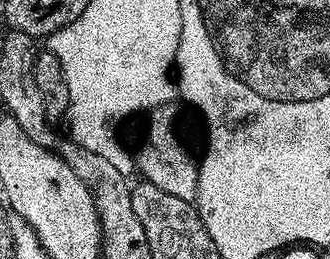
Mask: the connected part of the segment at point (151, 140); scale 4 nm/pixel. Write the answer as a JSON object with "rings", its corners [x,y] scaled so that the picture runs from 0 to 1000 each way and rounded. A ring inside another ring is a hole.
{"rings":[[[527,394],[467,413],[442,448],[445,510],[433,521],[433,556],[415,579],[415,660],[442,703],[476,714],[521,761],[548,761],[548,776],[588,784],[597,761],[597,668],[603,614],[567,571],[561,541],[542,525],[530,471],[542,459],[542,429]]]}

